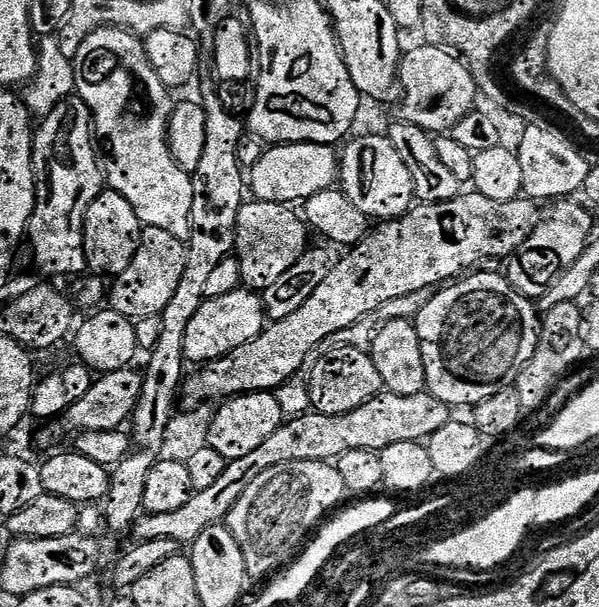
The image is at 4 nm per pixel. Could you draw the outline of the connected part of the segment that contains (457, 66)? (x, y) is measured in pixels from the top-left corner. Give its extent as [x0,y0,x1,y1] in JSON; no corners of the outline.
[398,43,477,134]

